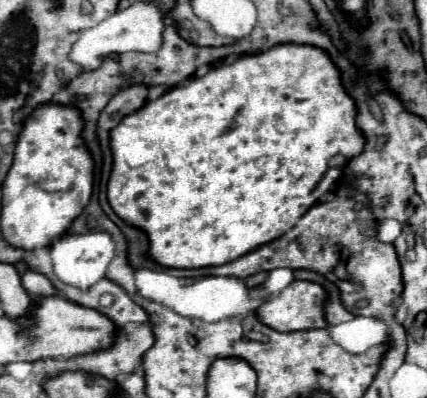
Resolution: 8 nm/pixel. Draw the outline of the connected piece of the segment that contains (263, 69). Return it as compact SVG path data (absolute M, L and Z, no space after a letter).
M279 43L267 51L257 55L241 55L233 63L213 67L205 77L191 79L189 83L173 87L167 95L145 103L139 111L127 115L113 131L111 131L111 149L113 149L113 171L107 185L107 197L113 211L129 225L135 225L149 235L149 253L163 267L209 267L229 263L277 237L281 237L293 223L315 205L329 187L339 181L343 175L345 163L357 157L365 147L365 135L359 131L357 123L357 103L345 91L341 83L341 71L331 61L329 53L313 47L313 45L295 45L295 43Z

